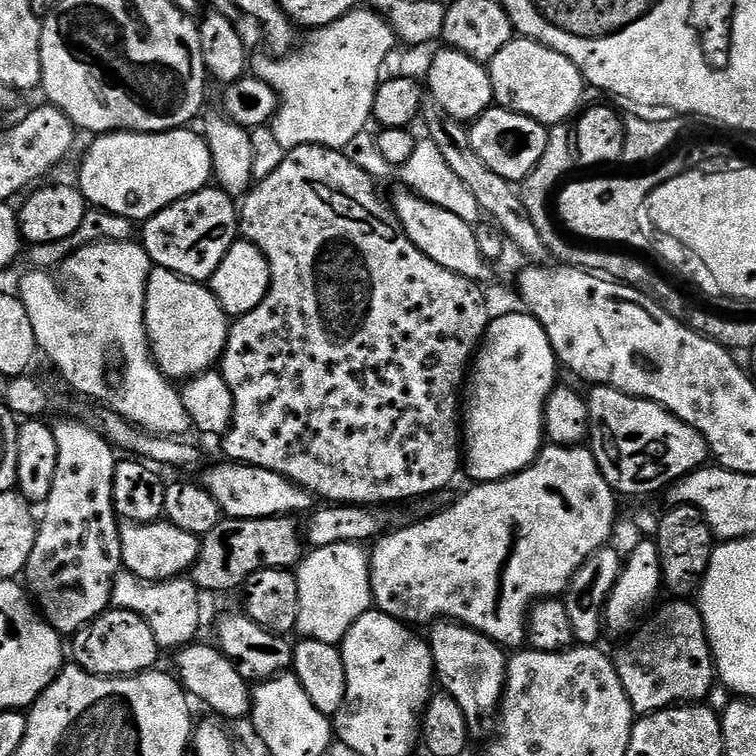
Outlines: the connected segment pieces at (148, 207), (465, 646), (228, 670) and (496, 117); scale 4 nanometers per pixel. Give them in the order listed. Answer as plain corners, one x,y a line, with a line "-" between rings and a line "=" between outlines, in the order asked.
192,130
111,132
95,137
80,168
80,192
91,207
133,222
146,221
174,201
200,192
213,179
212,159
208,141
=
437,622
431,625
430,645
433,654
435,679
443,691
458,702
466,716
468,731
473,737
484,732
484,720
497,715
504,698
504,678
508,674
508,660
501,645
495,644
489,636
455,622
=
193,642
175,653
176,669
174,672
184,691
193,701
201,700
212,711
209,713
225,721
240,720
243,716
245,719
252,710
252,688
249,681
244,680
242,674
238,674
236,667
224,657
219,647
211,643
210,645
200,643
=
493,106
473,121
469,129
471,146
488,168
504,180
518,184
530,174
530,170
538,164
538,159
546,150
548,128
537,120

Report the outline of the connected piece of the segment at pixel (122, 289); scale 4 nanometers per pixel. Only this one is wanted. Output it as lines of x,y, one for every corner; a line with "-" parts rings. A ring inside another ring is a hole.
137,241
96,242
71,254
62,264
69,282
68,291
61,288
51,273
30,270
16,292
26,306
37,349
48,356
61,378
78,395
88,392
90,399
100,400
96,402
103,402
123,417
132,414
128,412
135,410
136,396
140,396
142,403
149,403
149,412
140,416
141,425
151,426
155,436
184,438
193,431
190,414
186,414
179,391
168,377
157,374
148,349
145,292
153,267
143,245
-
112,351
124,359
124,373
117,388
108,385
108,355
-
155,420
156,425
152,425

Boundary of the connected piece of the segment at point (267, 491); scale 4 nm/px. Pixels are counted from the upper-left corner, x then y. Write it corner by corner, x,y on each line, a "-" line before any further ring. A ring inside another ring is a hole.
223,463
208,469
200,477
200,483
218,502
221,513
227,519
293,515
296,512
307,513
315,507
316,500
312,493
290,482
284,475
254,467
252,464

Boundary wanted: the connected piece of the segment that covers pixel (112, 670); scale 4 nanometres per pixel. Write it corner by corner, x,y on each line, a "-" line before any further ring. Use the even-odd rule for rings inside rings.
119,606
103,612
91,624
75,633
71,640
71,659
82,670
95,676
137,676
139,672
155,669
156,655
162,652
144,619
133,612
124,612

